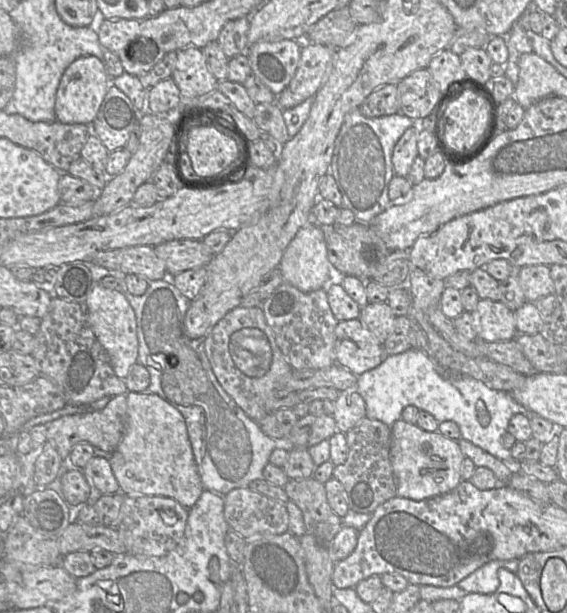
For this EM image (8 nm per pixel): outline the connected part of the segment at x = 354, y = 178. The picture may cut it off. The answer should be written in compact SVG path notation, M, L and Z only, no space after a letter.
M355 108L345 116L328 173L333 175L341 192L342 207L350 209L357 222L370 224L393 204L388 195L389 183L395 176L392 153L403 133L415 124L415 120L400 112L369 118Z

